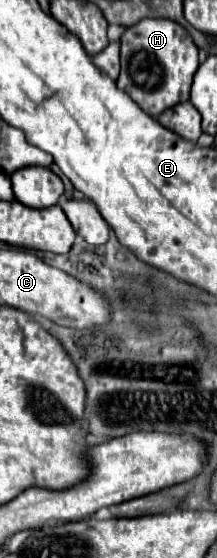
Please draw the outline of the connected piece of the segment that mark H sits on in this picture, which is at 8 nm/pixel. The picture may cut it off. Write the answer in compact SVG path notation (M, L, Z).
M146 18L126 28L120 40L122 70L116 84L120 90L128 92L146 114L158 118L160 112L188 100L192 76L198 68L198 48L180 24L172 20Z

